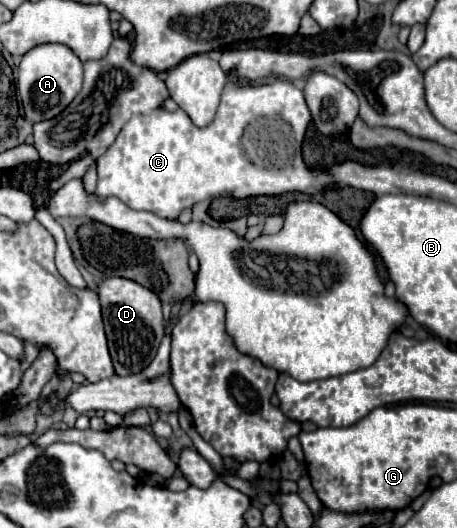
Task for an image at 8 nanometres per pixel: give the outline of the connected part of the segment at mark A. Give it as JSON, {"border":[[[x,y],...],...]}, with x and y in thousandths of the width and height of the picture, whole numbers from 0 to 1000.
{"border":[[[90,83],[68,91],[46,121],[37,170],[46,178],[55,223],[63,231],[90,231],[125,220],[168,182],[182,159],[182,119],[138,83]]]}

